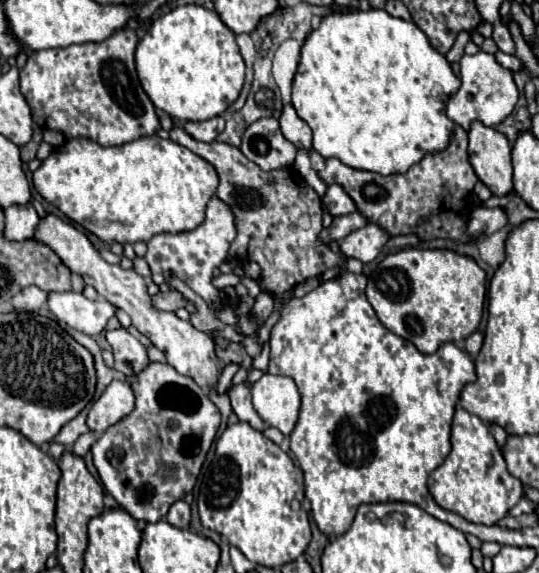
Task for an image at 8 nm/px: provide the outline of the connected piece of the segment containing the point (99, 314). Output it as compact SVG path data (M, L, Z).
M51 292L47 300L47 308L57 316L59 322L95 336L105 330L107 322L117 314L117 308L103 300L89 300L77 292Z

